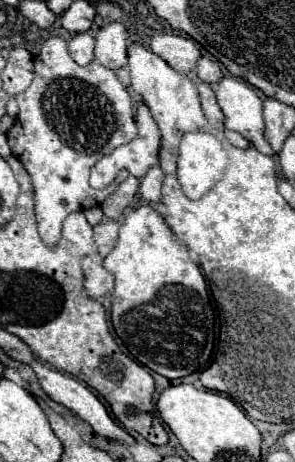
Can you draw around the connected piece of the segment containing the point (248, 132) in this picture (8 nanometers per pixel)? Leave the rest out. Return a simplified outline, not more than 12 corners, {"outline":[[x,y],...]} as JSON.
{"outline":[[222,77],[214,93],[226,129],[260,153],[276,153],[262,135],[263,104],[238,77]]}

